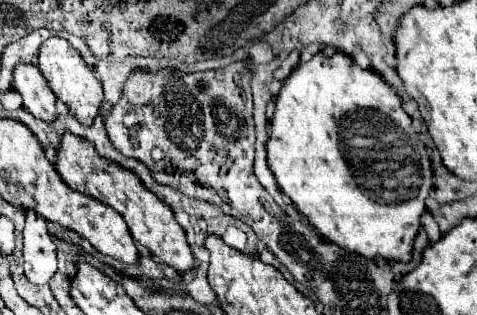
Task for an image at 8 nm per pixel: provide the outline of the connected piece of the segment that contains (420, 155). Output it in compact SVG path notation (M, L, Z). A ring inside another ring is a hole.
M314 53L310 61L300 61L290 75L282 81L282 89L274 99L276 109L270 119L270 137L268 137L268 167L274 173L280 189L292 199L292 203L298 207L302 215L308 217L310 225L328 241L336 243L338 247L344 247L346 251L356 251L364 255L366 259L374 259L380 255L382 259L394 259L394 261L408 261L412 251L412 241L420 229L420 215L426 211L426 197L432 187L432 169L430 169L430 157L420 141L420 135L412 129L412 119L402 109L402 99L396 93L396 89L386 83L374 69L362 69L354 59L350 59L346 53Z

